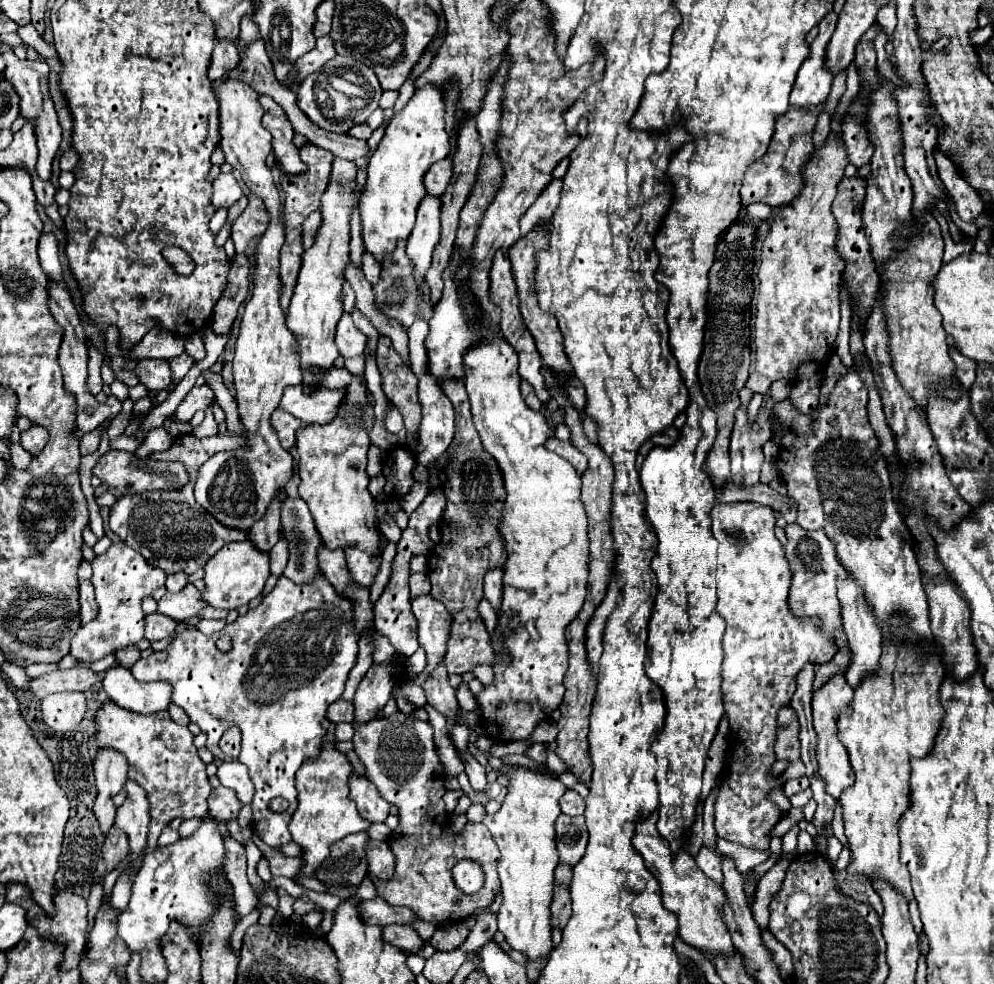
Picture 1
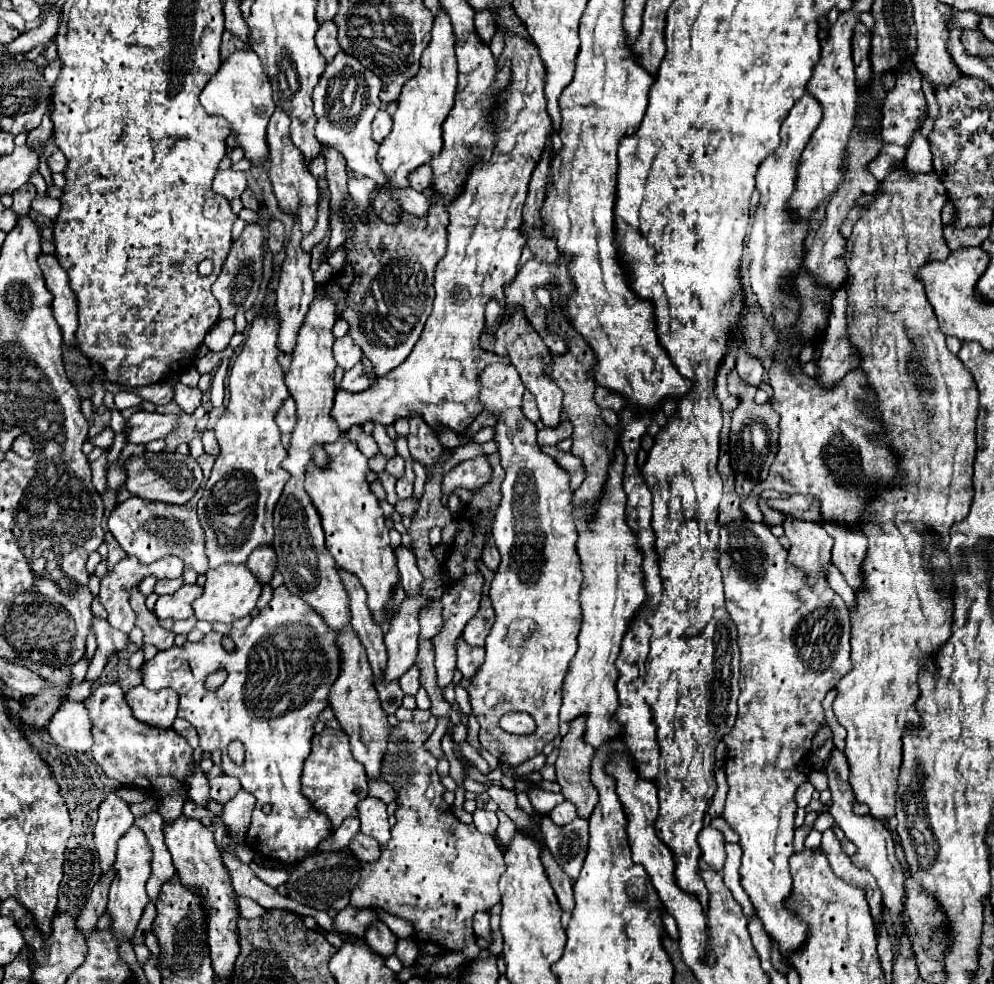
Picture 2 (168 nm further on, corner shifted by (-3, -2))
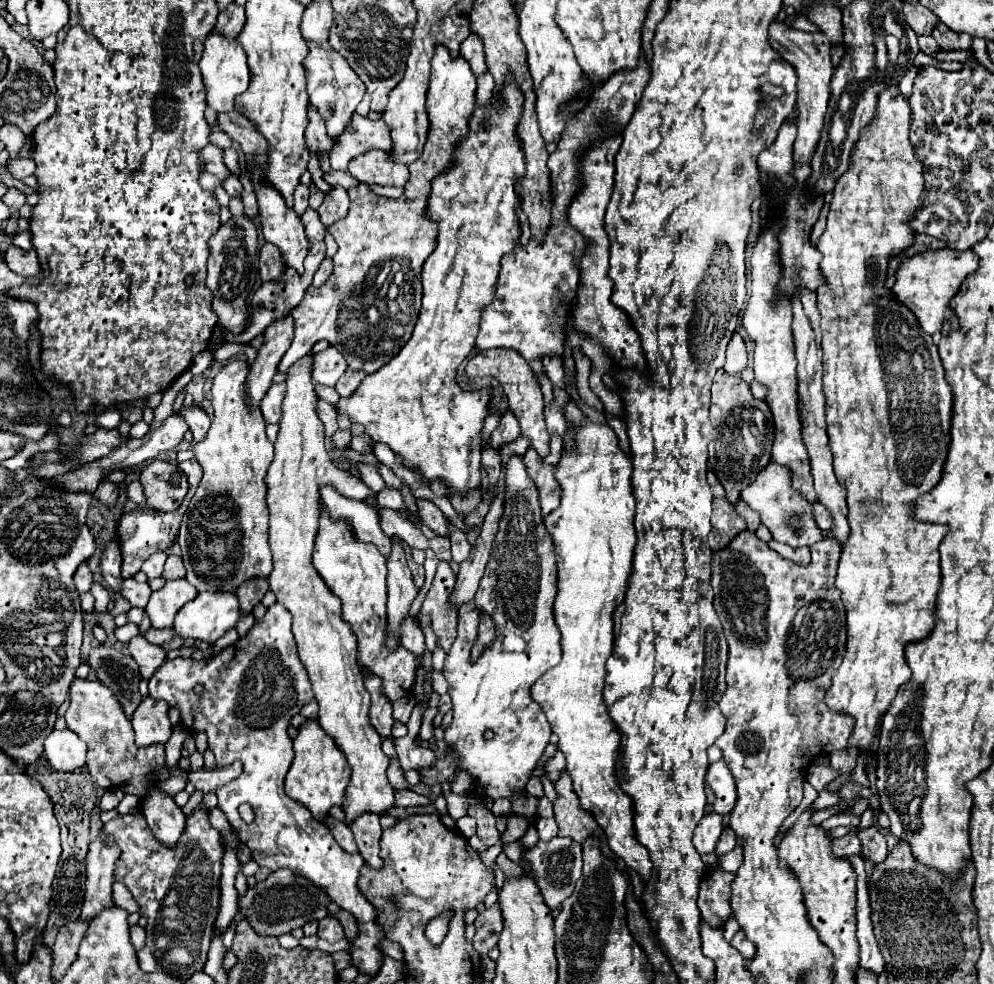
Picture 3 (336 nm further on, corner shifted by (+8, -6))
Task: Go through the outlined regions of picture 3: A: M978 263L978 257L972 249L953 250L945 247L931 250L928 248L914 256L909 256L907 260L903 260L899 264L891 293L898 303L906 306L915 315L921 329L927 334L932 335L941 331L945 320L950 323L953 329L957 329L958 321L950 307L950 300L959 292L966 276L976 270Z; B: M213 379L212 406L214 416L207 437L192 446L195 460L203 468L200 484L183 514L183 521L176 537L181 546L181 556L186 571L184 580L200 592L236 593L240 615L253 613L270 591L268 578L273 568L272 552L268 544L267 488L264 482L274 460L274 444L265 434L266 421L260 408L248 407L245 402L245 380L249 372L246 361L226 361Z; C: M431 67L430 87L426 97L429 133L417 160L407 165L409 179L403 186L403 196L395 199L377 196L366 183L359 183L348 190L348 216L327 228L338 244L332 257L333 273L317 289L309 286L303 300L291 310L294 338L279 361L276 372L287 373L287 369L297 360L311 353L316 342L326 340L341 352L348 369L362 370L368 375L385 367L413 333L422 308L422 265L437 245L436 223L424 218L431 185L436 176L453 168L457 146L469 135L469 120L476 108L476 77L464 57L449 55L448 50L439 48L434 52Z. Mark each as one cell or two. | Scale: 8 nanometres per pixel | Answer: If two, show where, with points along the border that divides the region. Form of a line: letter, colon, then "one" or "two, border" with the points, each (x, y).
A: one
B: two, border (267, 579), (249, 579), (236, 592)
C: one

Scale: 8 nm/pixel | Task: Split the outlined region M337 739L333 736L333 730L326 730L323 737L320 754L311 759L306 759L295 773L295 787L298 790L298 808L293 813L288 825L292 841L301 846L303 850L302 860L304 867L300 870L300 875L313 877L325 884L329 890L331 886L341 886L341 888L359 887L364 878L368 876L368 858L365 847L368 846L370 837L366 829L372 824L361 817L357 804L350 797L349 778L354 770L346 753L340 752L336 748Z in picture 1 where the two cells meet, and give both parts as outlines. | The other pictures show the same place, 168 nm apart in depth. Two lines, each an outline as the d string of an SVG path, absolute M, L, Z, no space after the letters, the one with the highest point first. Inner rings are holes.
M326 730L320 754L306 759L295 773L295 787L298 790L298 808L293 813L288 825L292 841L301 846L304 867L300 875L311 877L316 868L326 861L335 841L345 838L348 834L361 832L372 824L361 817L357 804L350 797L349 778L354 770L346 753L336 748L337 739L333 730Z
M364 830L335 841L330 848L329 857L316 868L312 877L325 884L327 890L331 886L359 887L368 876L365 847L369 840L370 837Z

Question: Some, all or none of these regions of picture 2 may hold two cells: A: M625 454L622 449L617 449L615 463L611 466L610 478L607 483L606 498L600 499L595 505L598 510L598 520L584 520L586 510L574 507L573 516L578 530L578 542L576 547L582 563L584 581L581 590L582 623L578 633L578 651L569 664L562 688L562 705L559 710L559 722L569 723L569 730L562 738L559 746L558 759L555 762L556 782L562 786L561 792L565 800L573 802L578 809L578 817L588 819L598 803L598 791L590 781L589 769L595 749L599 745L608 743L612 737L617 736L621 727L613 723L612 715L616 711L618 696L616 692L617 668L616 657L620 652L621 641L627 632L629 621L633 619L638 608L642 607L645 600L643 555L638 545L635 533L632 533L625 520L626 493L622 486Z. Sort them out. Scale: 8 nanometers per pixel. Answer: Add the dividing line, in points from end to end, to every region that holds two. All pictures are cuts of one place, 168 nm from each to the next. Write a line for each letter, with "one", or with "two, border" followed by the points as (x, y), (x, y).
A: two, border (569, 723), (582, 713), (586, 717), (584, 738), (595, 748)

